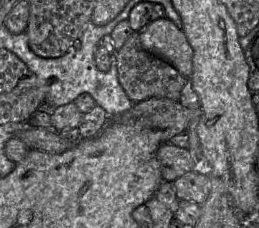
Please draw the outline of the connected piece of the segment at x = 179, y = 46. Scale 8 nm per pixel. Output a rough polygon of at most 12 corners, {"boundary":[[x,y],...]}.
{"boundary":[[158,18],[140,31],[146,51],[185,78],[193,49],[172,20]]}

